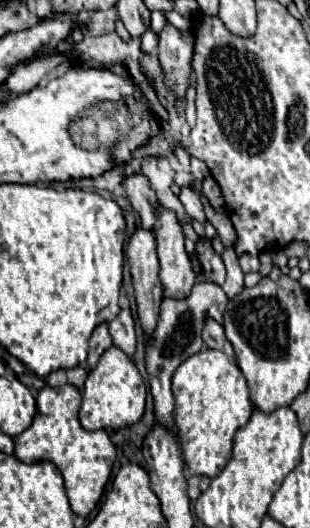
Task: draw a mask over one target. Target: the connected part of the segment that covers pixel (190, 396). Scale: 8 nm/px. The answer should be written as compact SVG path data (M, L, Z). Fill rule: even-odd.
M202 348L178 366L172 376L176 398L174 424L184 452L184 462L192 474L216 478L232 458L232 438L252 414L248 384L238 364L220 350Z

